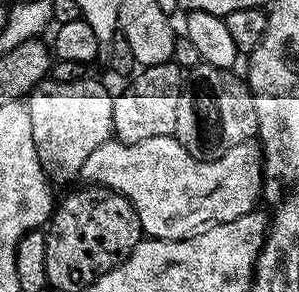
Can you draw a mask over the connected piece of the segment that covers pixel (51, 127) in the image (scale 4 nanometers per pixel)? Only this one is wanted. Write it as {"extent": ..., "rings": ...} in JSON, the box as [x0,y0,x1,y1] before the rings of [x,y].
{"extent":[26,81,112,183],"rings":[[[44,81],[41,88],[26,99],[29,117],[33,123],[33,144],[37,144],[37,156],[43,171],[52,183],[67,182],[78,175],[96,148],[101,148],[112,137],[112,95],[99,82]]]}

